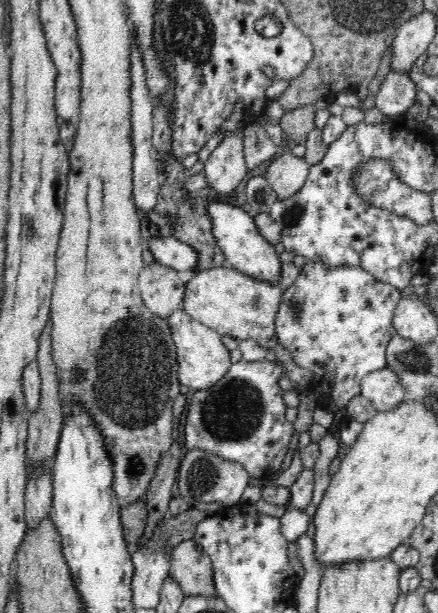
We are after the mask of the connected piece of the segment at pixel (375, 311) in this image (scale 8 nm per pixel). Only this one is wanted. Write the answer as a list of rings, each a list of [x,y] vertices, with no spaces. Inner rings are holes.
[[[309,261],[304,267],[301,268],[301,272],[298,275],[298,278],[290,285],[287,286],[287,289],[284,291],[284,294],[281,296],[279,311],[276,313],[275,318],[275,331],[280,344],[283,344],[288,350],[290,350],[294,362],[300,368],[308,368],[308,370],[314,371],[314,381],[313,384],[310,384],[308,391],[317,393],[322,403],[325,405],[327,399],[331,398],[334,401],[334,404],[337,404],[338,407],[348,404],[348,400],[352,400],[354,396],[361,394],[360,384],[362,379],[371,372],[376,370],[382,370],[387,366],[387,346],[392,337],[397,334],[396,329],[392,326],[393,316],[398,304],[398,301],[401,299],[400,290],[390,283],[382,283],[376,280],[374,275],[368,273],[366,270],[363,270],[360,266],[350,267],[350,266],[340,266],[340,267],[329,267],[322,262],[313,262]],[[328,272],[336,272],[340,276],[340,286],[336,288],[330,288],[330,284],[326,284],[326,278],[324,284],[320,284],[320,276],[326,276]]]

